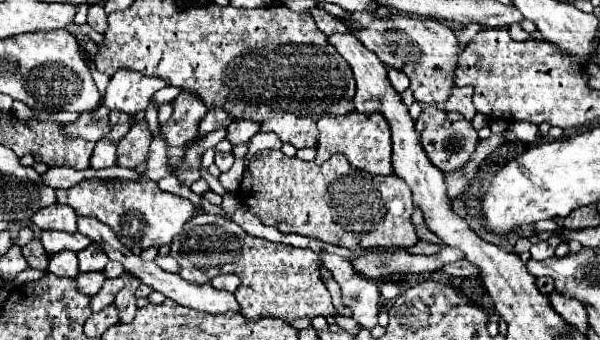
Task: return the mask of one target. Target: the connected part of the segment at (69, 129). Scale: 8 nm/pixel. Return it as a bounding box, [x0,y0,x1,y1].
[63,113,109,141]

